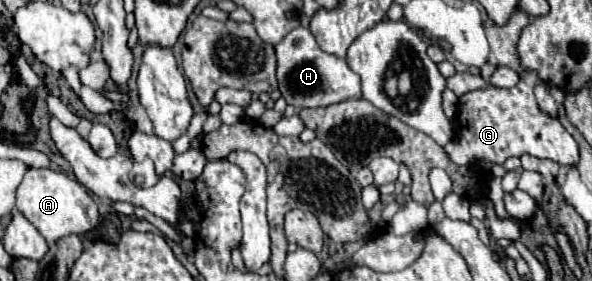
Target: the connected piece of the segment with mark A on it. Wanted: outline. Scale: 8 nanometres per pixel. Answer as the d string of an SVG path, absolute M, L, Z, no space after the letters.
M28 169L18 191L16 191L16 209L42 233L48 243L54 243L66 235L80 235L98 225L100 213L98 207L76 179L70 179L66 173L54 169Z

